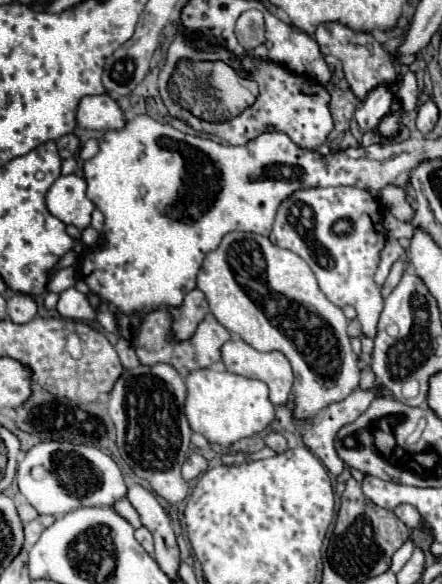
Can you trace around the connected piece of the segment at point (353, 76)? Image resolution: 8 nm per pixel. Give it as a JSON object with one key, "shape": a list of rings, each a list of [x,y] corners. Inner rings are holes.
{"shape":[[[326,22],[326,24],[318,26],[314,38],[316,38],[322,54],[332,54],[332,56],[338,56],[342,60],[344,74],[346,74],[346,80],[350,84],[350,90],[354,92],[354,96],[360,102],[364,102],[368,92],[372,92],[376,86],[380,86],[380,84],[390,84],[390,86],[396,84],[398,74],[396,74],[396,68],[392,64],[392,58],[382,48],[382,44],[378,44],[372,38],[372,34],[354,32],[348,26],[342,26],[338,22]]]}

